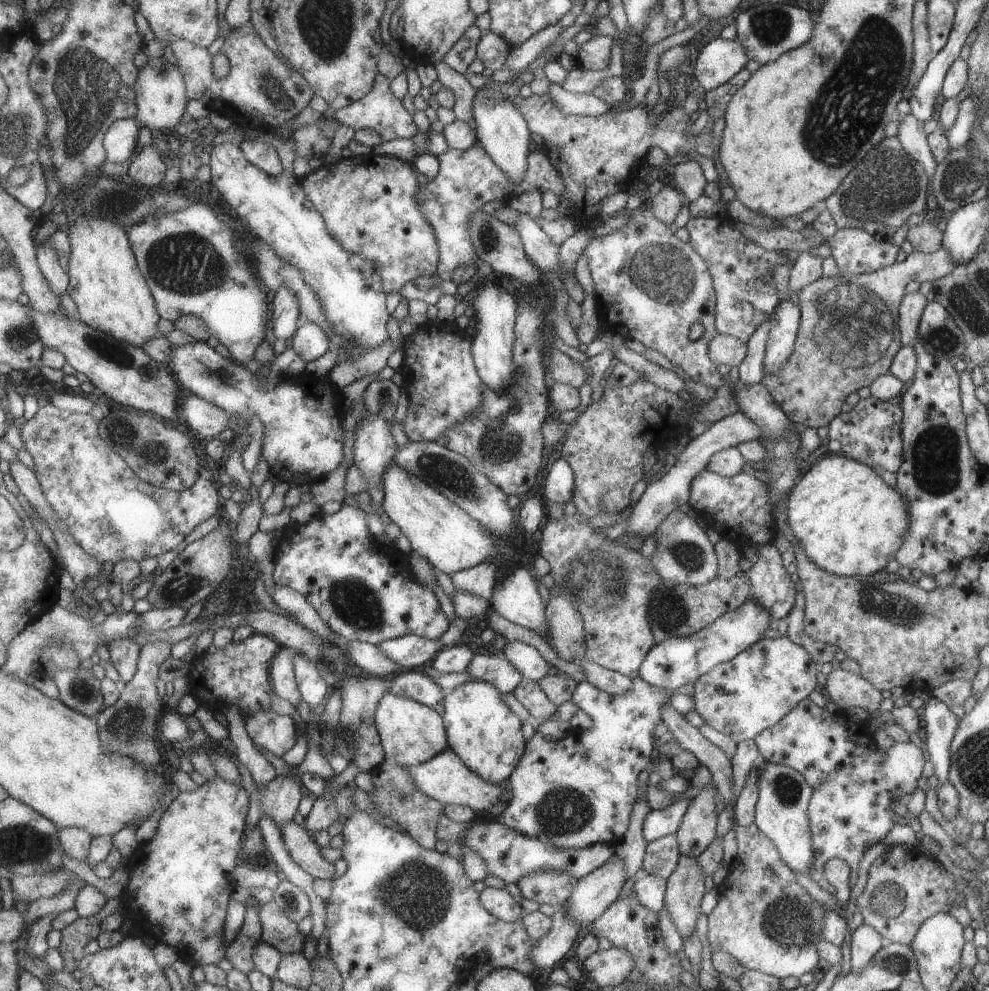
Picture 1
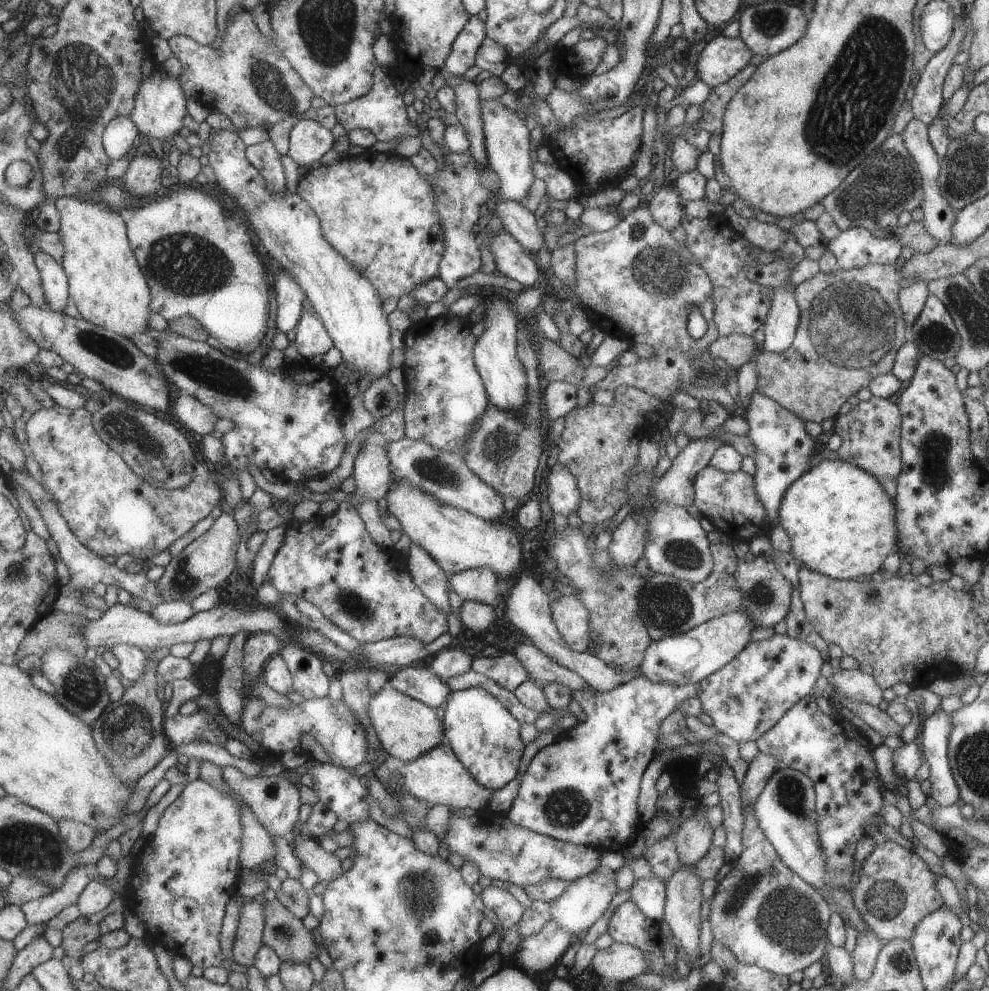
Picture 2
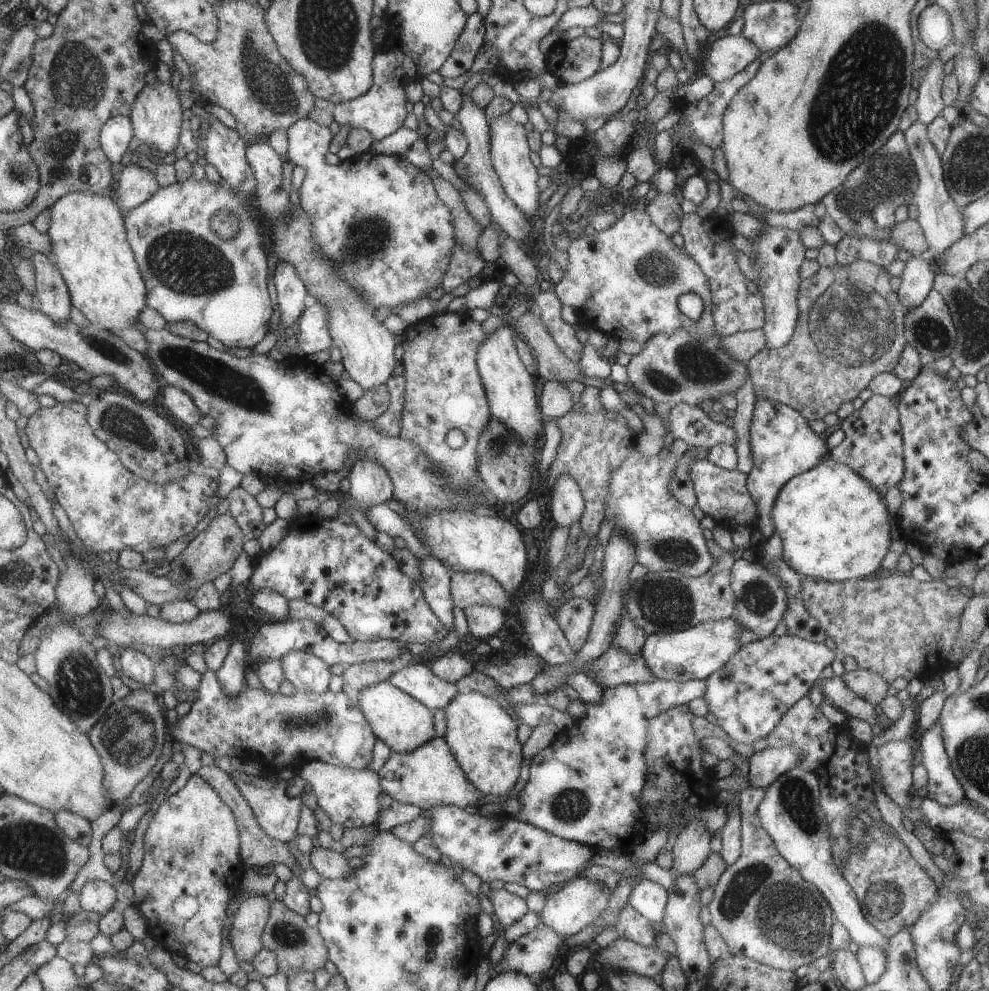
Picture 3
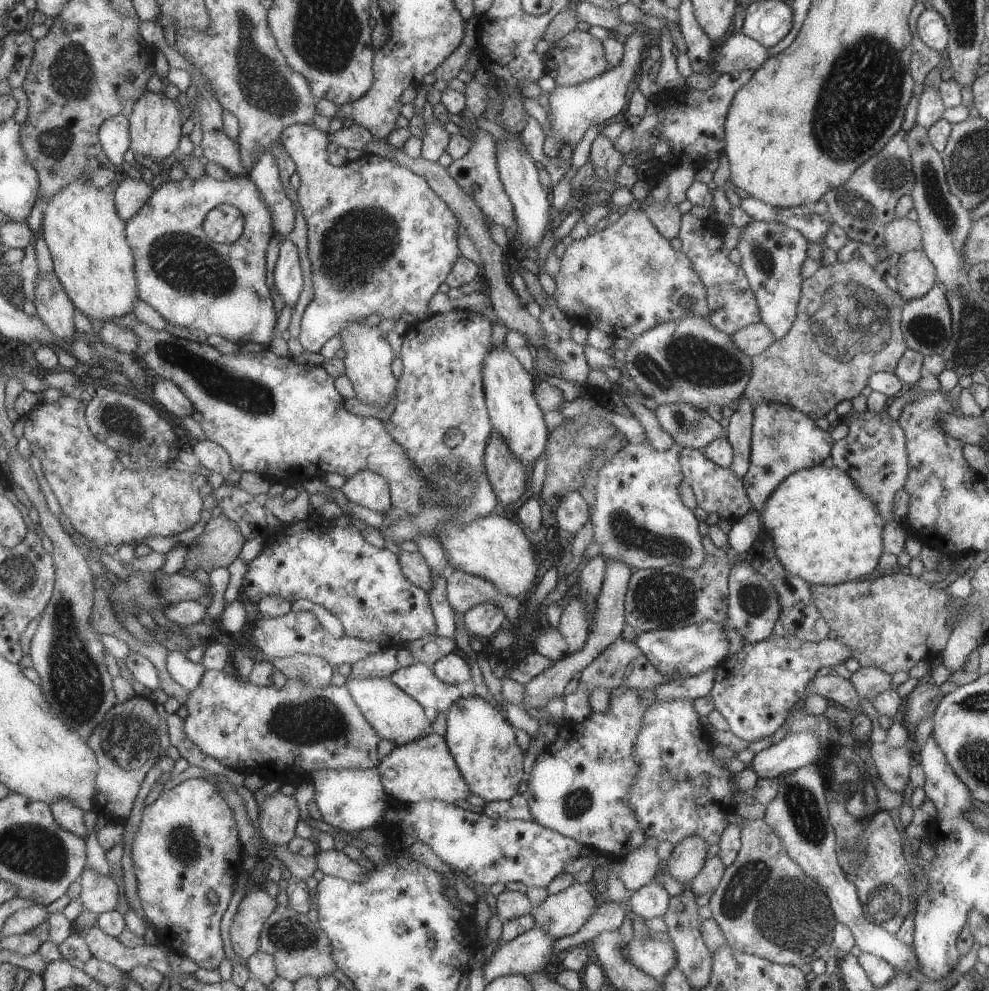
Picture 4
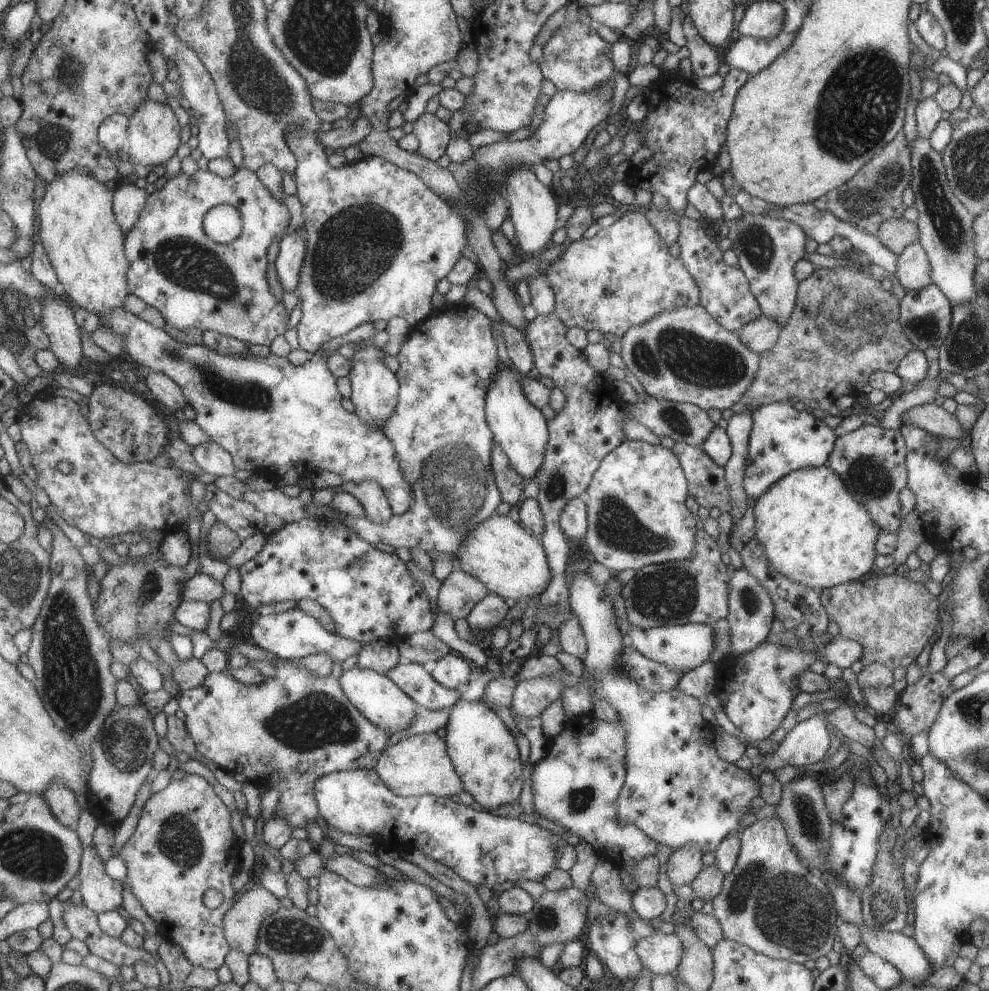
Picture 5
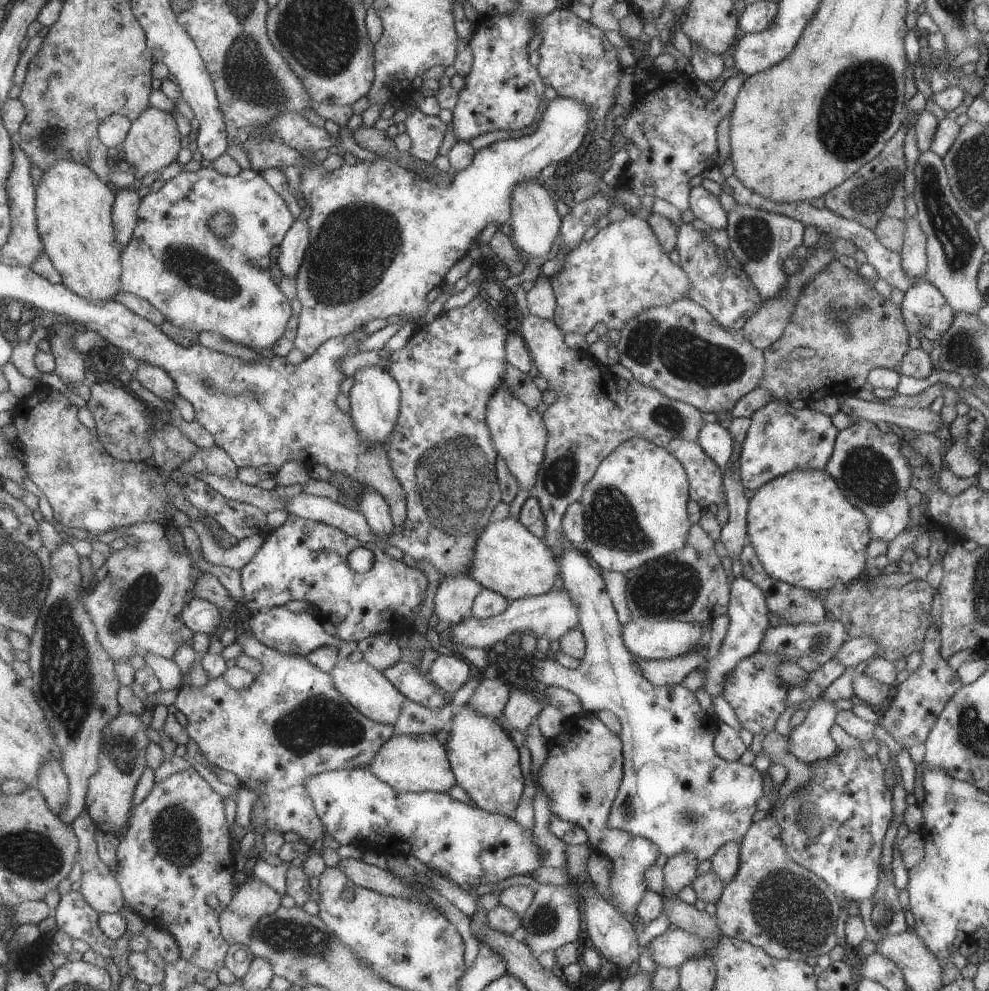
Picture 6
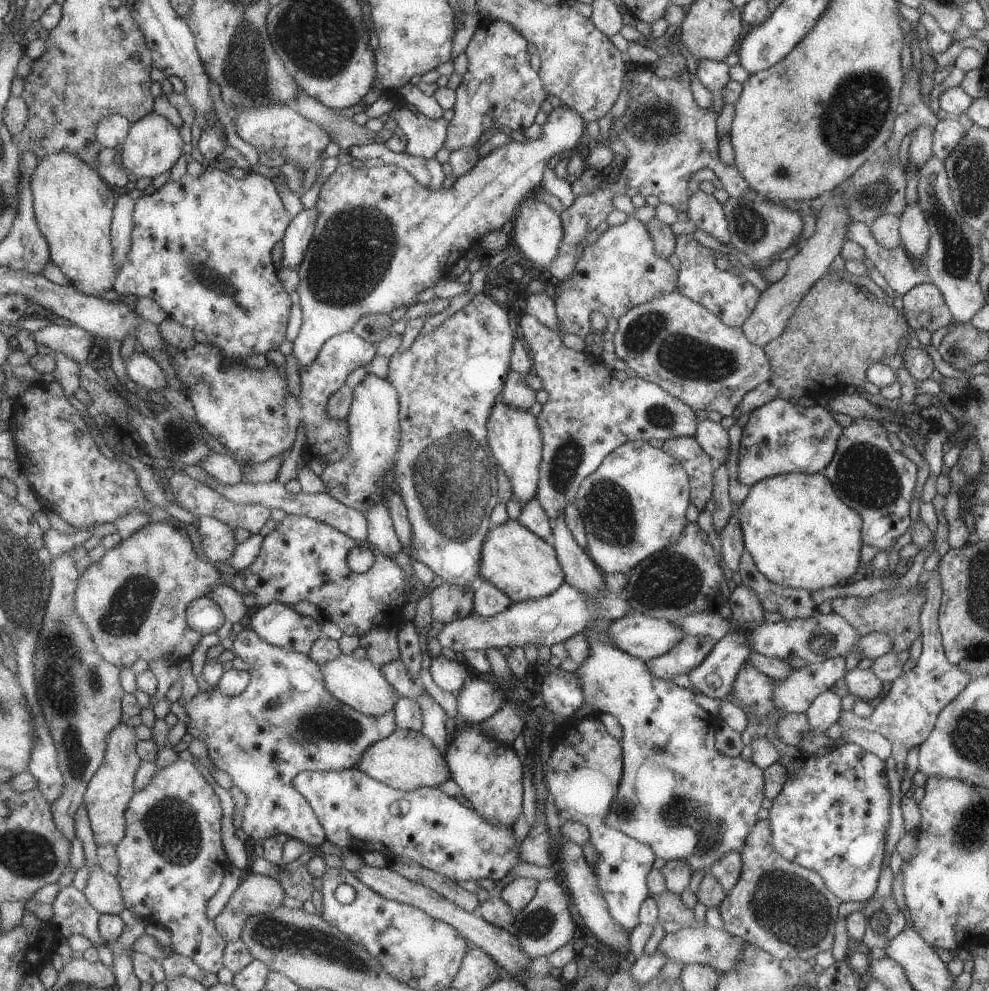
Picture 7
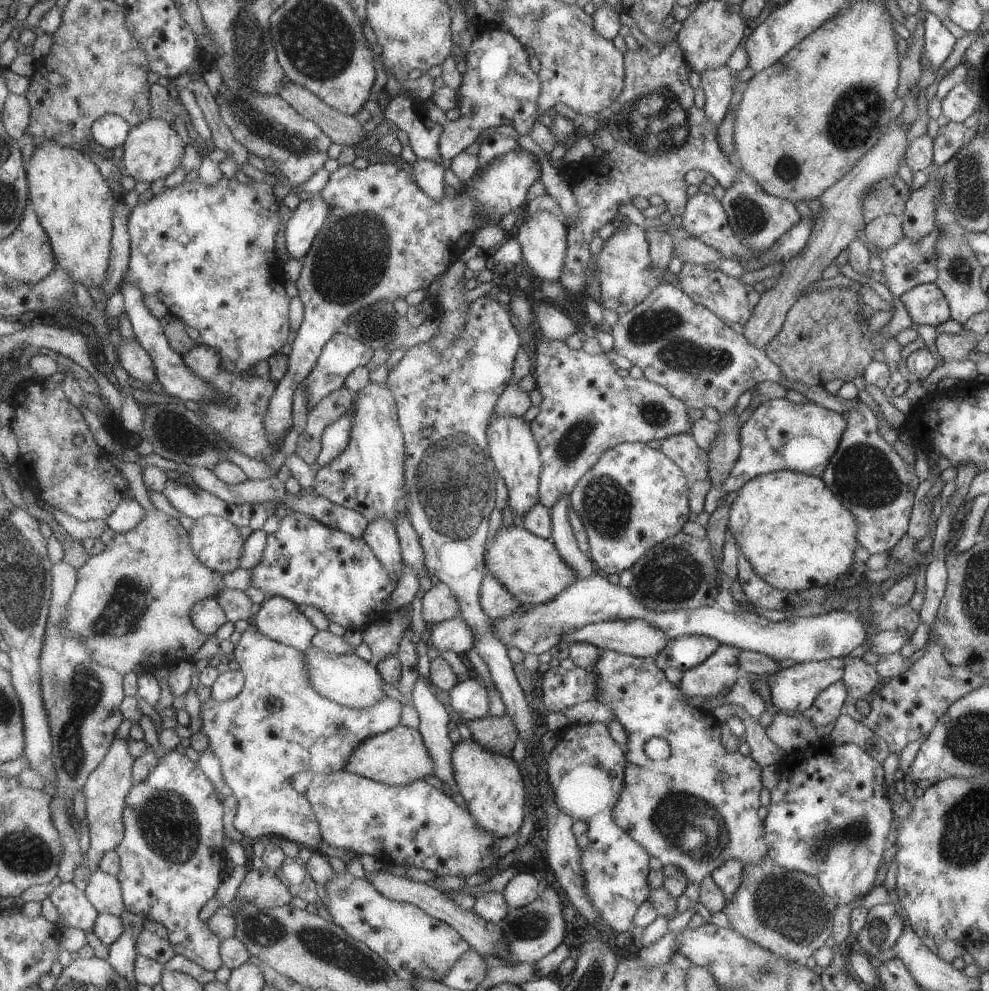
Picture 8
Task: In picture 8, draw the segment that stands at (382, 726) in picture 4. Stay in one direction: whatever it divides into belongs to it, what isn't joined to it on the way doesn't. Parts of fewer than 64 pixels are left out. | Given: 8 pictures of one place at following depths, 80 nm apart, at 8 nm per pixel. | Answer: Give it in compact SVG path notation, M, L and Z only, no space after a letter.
M311 644L303 654L304 659L306 660L306 666L303 667L305 668L305 676L312 684L314 690L317 691L322 697L332 700L343 707L349 707L357 710L368 709L384 698L381 686L383 686L383 683L385 682L381 676L379 676L377 669L370 663L370 661L365 661L360 657L357 657L354 653L342 654L339 656L328 655L315 649Z

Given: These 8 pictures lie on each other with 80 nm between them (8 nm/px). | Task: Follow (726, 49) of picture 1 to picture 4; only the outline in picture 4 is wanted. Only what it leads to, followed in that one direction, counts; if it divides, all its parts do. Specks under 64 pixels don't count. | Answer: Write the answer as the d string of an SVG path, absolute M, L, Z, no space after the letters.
M735 33L723 40L721 46L715 50L713 56L713 70L720 73L720 75L729 74L733 71L744 71L759 68L764 60L767 58L767 48L761 46L756 40L746 37L744 34Z

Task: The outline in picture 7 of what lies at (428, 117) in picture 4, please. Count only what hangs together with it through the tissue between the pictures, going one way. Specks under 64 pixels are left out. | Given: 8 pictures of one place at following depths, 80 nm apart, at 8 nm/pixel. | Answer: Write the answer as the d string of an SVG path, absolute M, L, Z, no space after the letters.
M400 100L398 103L388 115L405 135L404 152L424 159L433 159L435 152L444 144L448 122L442 117L435 120L427 118L412 104L405 104Z

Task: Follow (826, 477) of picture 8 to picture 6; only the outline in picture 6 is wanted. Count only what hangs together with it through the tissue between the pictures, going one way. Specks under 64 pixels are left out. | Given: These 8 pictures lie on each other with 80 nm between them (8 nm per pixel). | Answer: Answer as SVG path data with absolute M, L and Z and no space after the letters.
M861 419L846 429L838 431L833 452L826 462L824 469L842 490L851 505L857 507L866 518L872 538L889 542L908 525L910 507L905 502L904 492L910 488L910 468L906 458L901 455L901 442L891 431L881 432L875 423Z

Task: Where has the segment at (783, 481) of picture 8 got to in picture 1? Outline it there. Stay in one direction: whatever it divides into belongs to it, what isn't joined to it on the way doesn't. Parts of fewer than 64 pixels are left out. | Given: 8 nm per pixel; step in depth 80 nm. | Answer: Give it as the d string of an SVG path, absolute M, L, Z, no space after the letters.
M833 453L810 467L788 492L787 522L805 554L824 571L868 580L901 548L908 531L908 504L871 469Z

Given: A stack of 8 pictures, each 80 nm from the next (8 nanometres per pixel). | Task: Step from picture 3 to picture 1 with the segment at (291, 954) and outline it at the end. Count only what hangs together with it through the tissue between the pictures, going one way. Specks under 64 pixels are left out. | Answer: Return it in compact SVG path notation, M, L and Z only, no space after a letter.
M273 902L256 906L260 919L260 940L270 944L279 954L301 952L305 937L297 933L296 924L287 920Z

